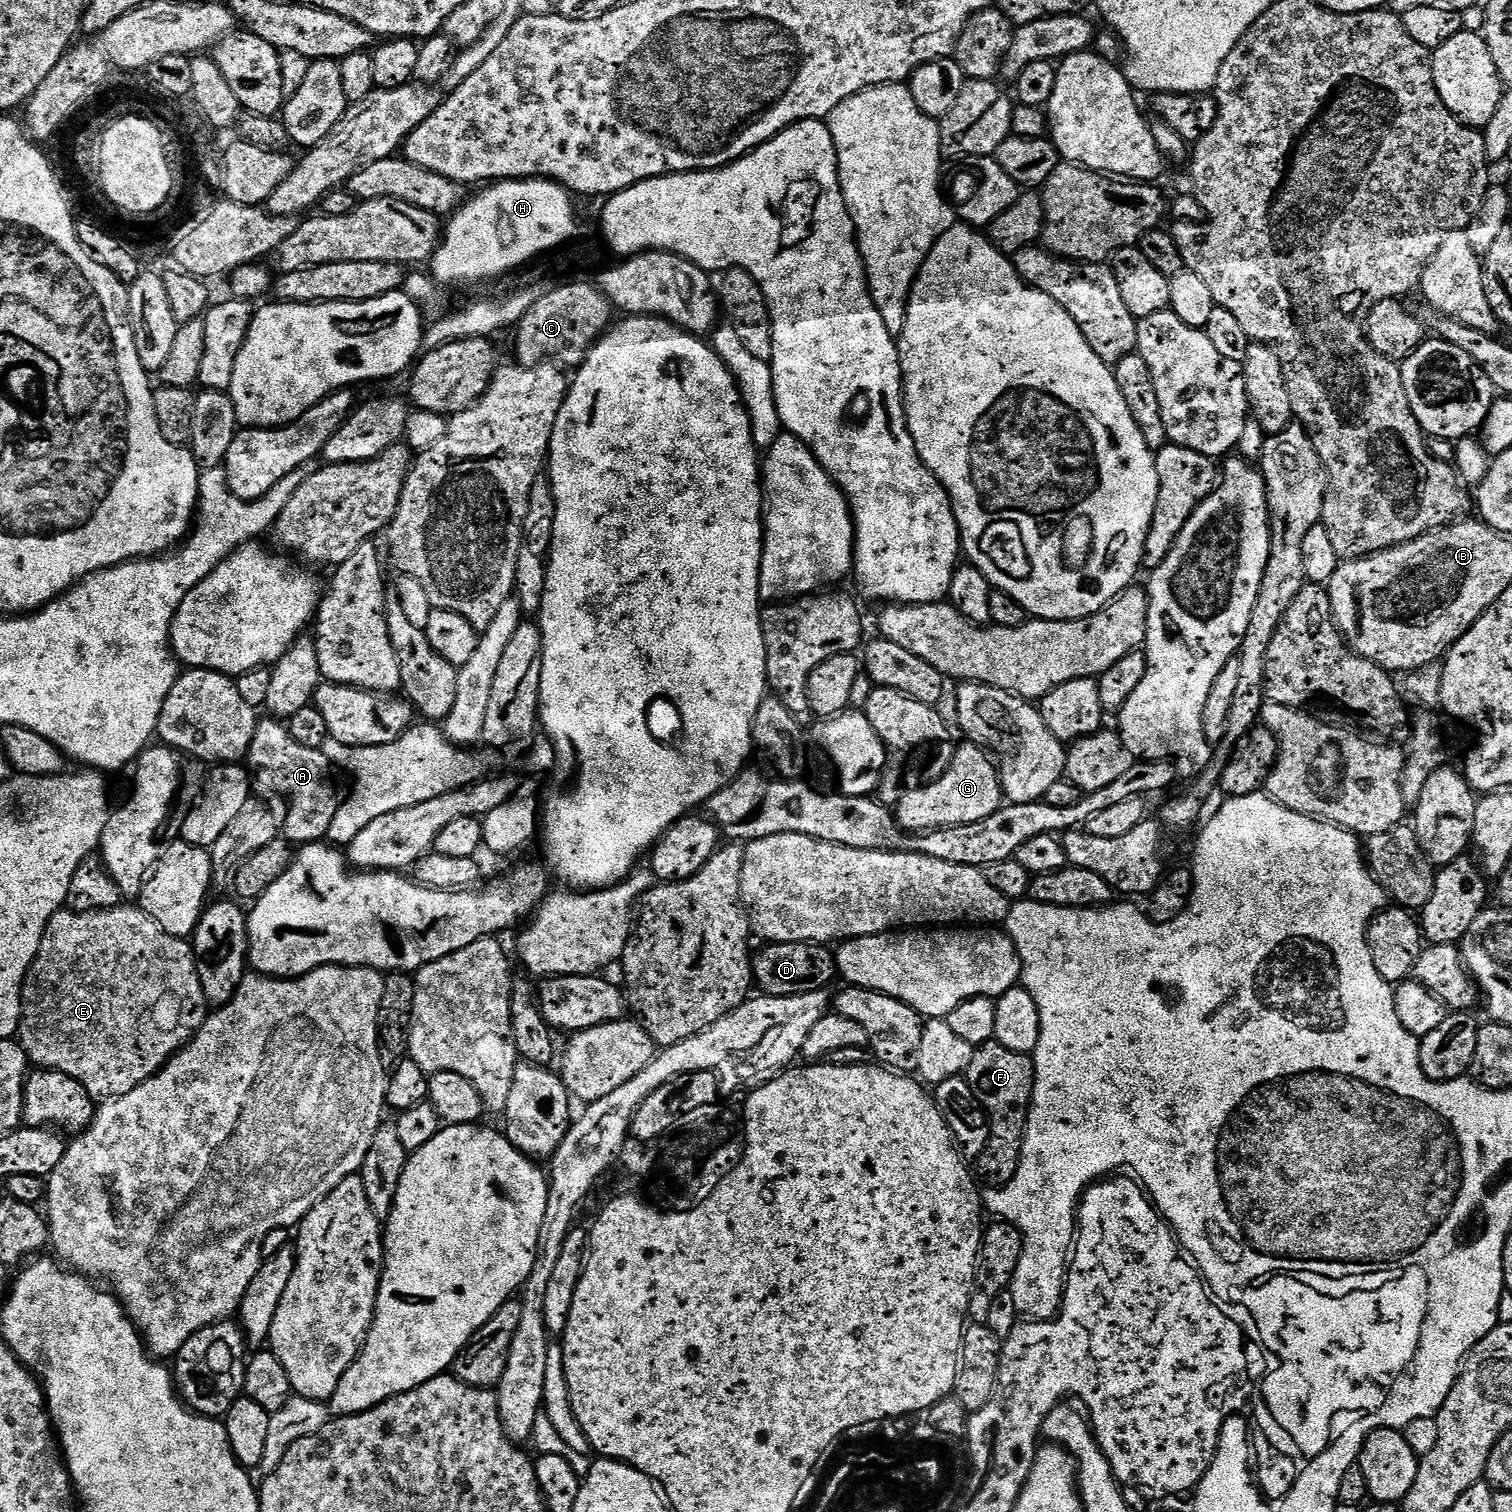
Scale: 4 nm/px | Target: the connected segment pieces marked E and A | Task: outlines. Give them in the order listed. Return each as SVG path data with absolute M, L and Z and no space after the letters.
M139 906L103 908L93 912L73 912L71 910L56 912L54 918L50 918L50 922L46 926L42 946L24 980L22 995L24 1015L20 1018L18 1043L24 1049L29 1061L44 1070L70 1074L70 1078L82 1082L82 1086L86 1086L88 1093L100 1102L126 1094L142 1082L146 1082L154 1074L158 1074L158 1070L164 1068L164 1063L171 1056L175 1056L184 1045L195 1038L196 1032L210 1015L210 1005L208 999L204 997L196 965L196 954L191 943L185 937L166 934L166 930L162 930L162 926L158 926L158 922L154 922L154 918L147 916L143 908Z
M261 719L256 725L254 742L250 744L250 750L246 757L246 767L254 777L255 783L257 780L262 787L269 788L272 791L269 793L275 794L286 801L288 813L286 814L286 822L282 833L283 839L296 846L323 841L327 837L330 826L334 822L342 803L342 792L336 789L336 784L332 781L333 765L321 749L302 746L300 743L294 742L287 723L283 719L267 719Z

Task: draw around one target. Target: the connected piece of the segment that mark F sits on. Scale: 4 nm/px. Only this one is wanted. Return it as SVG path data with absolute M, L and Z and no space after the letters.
M997 1040L979 1045L972 1053L972 1061L966 1073L968 1085L976 1091L978 1102L988 1111L990 1135L986 1156L992 1160L1004 1160L997 1170L997 1181L1007 1182L1018 1170L1018 1138L1023 1137L1028 1125L1028 1107L1032 1104L1036 1066L1027 1052L1015 1052L1002 1046Z

